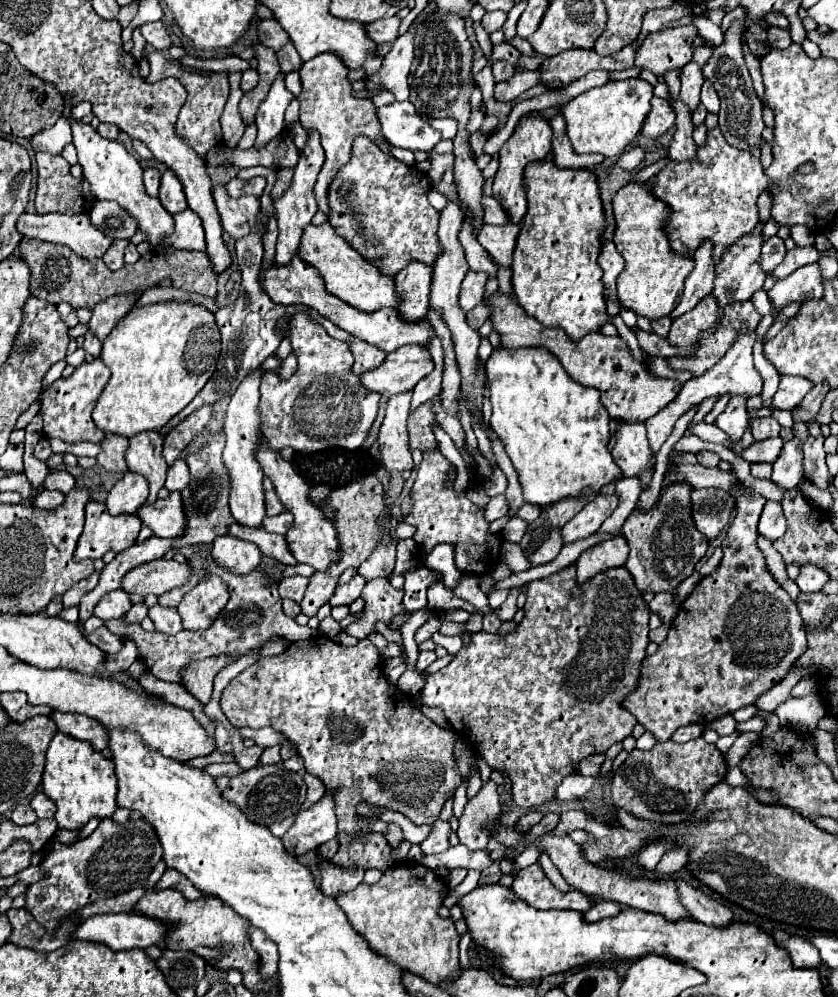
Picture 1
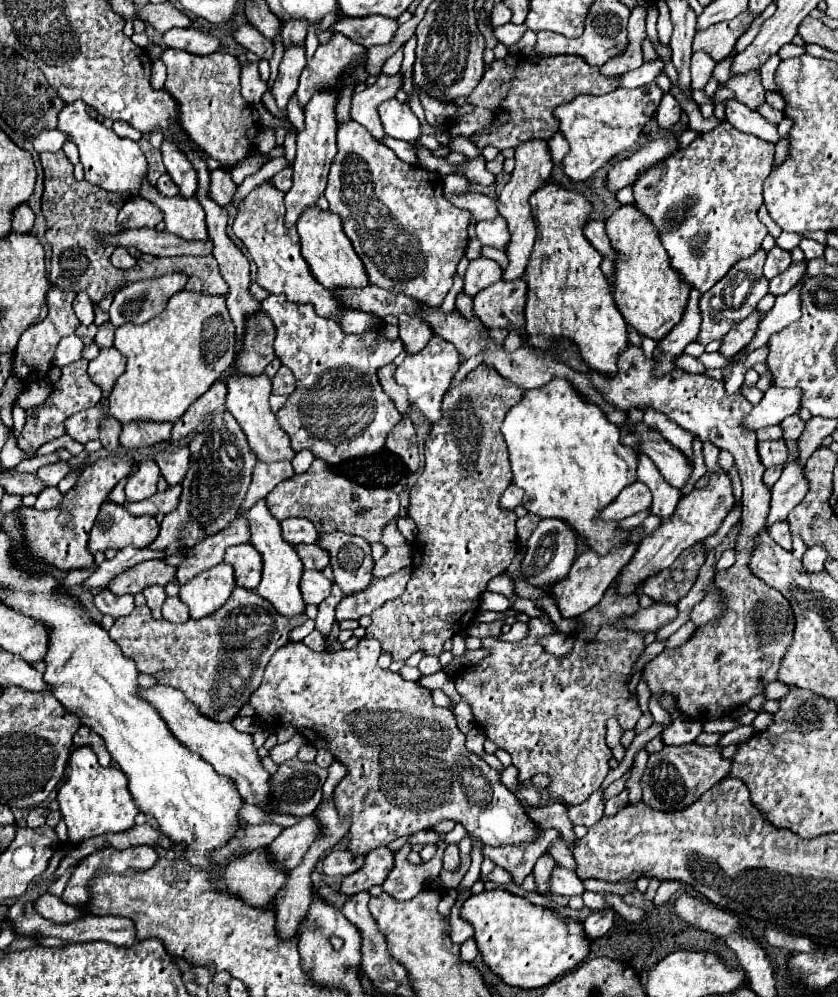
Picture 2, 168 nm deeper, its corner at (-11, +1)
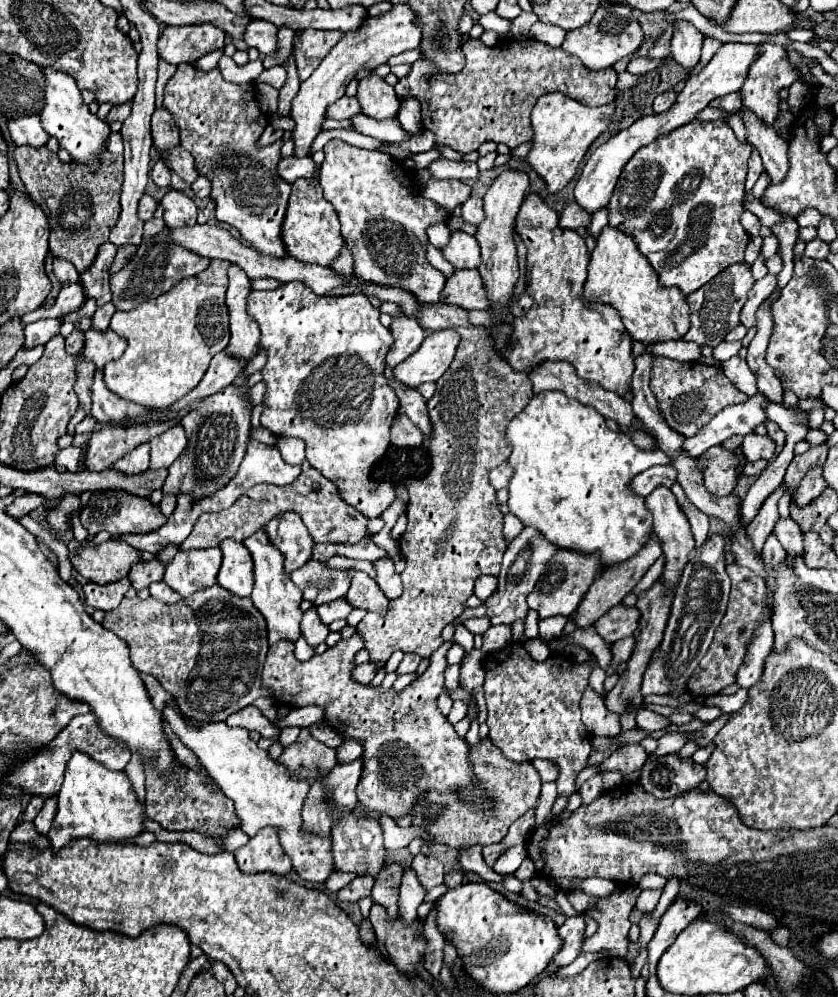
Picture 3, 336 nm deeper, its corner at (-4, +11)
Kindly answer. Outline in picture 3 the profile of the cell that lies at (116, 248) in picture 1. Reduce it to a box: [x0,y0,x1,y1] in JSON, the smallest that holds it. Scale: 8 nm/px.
[81,243,117,307]

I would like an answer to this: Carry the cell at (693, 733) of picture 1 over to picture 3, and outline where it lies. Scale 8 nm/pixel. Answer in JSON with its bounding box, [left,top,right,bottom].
[637,709,671,733]

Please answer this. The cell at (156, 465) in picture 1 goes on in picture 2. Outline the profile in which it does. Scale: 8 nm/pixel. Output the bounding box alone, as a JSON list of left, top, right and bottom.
[120,423,172,449]

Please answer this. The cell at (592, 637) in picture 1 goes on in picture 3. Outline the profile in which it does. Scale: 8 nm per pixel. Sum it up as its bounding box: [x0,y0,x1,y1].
[485,643,597,797]

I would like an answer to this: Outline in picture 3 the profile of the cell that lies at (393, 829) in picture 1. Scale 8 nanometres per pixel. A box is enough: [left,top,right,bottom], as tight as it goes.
[371,863,405,919]

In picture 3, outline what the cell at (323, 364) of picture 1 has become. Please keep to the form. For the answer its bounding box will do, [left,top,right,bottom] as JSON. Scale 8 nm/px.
[249,281,399,517]

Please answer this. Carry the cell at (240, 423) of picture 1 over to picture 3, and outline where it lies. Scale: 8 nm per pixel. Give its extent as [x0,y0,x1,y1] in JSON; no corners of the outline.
[243,529,303,645]

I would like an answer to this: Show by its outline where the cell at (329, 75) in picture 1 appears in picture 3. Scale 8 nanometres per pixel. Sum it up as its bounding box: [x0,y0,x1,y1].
[293,29,343,81]

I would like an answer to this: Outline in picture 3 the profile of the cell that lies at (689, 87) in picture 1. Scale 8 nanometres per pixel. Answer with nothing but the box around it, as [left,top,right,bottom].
[671,21,703,71]

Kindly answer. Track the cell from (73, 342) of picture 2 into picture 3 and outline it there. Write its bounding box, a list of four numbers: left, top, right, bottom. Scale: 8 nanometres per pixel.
[25,319,61,347]

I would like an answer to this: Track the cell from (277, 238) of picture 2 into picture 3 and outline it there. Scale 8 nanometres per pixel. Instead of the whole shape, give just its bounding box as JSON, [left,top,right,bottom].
[163,63,291,259]

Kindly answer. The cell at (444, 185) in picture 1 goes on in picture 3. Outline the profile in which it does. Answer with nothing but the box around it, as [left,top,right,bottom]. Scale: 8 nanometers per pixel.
[329,95,361,119]

